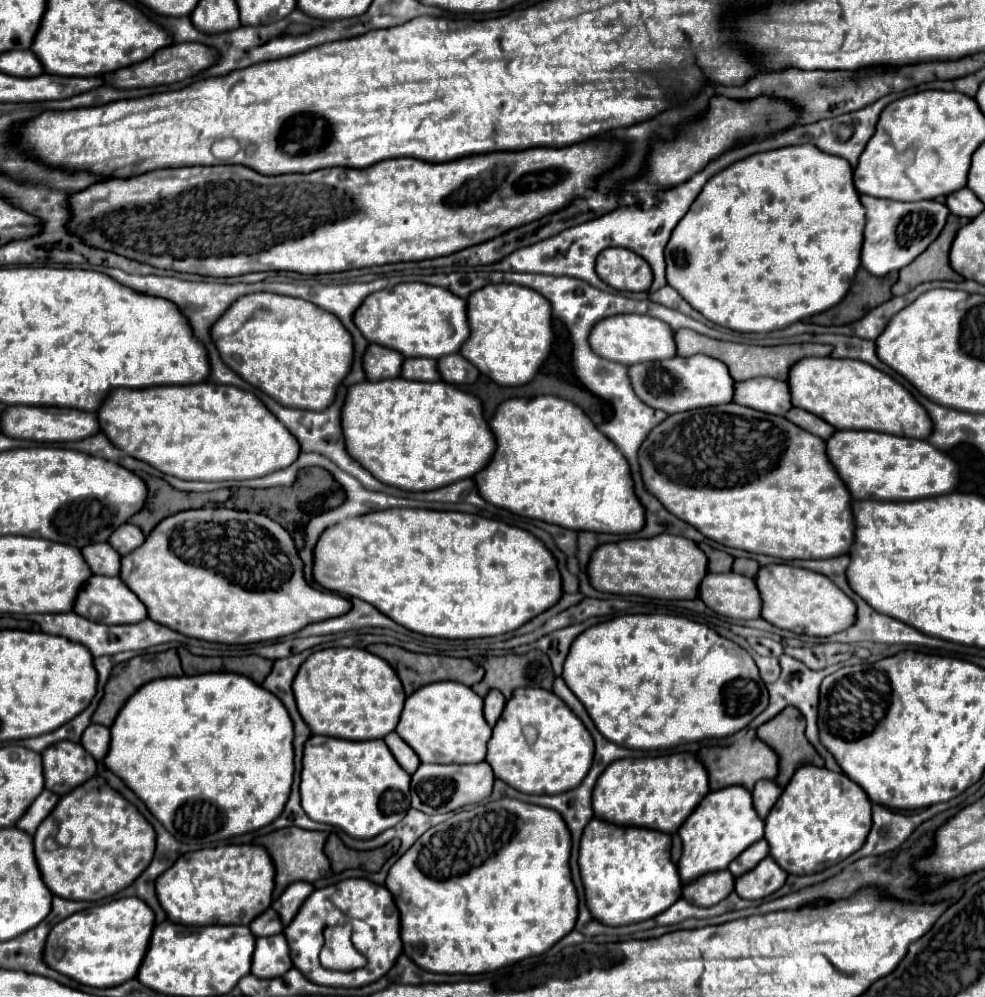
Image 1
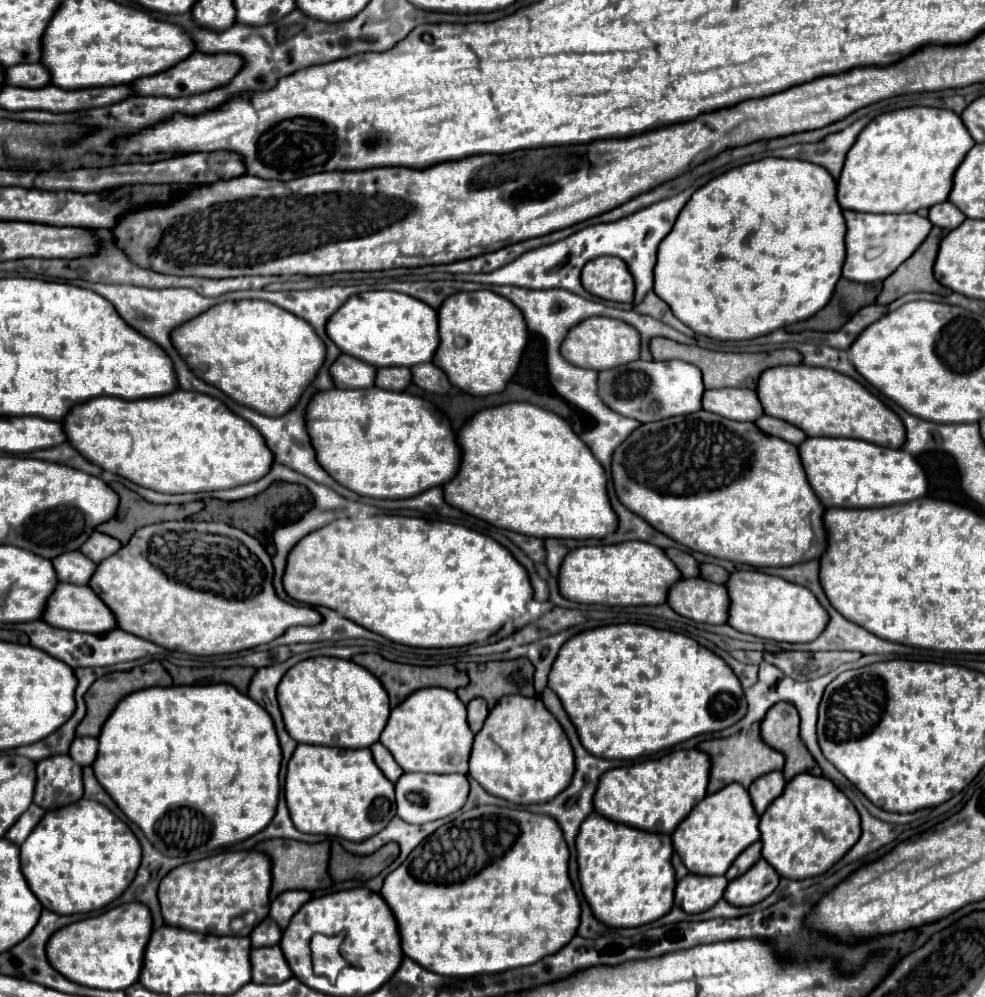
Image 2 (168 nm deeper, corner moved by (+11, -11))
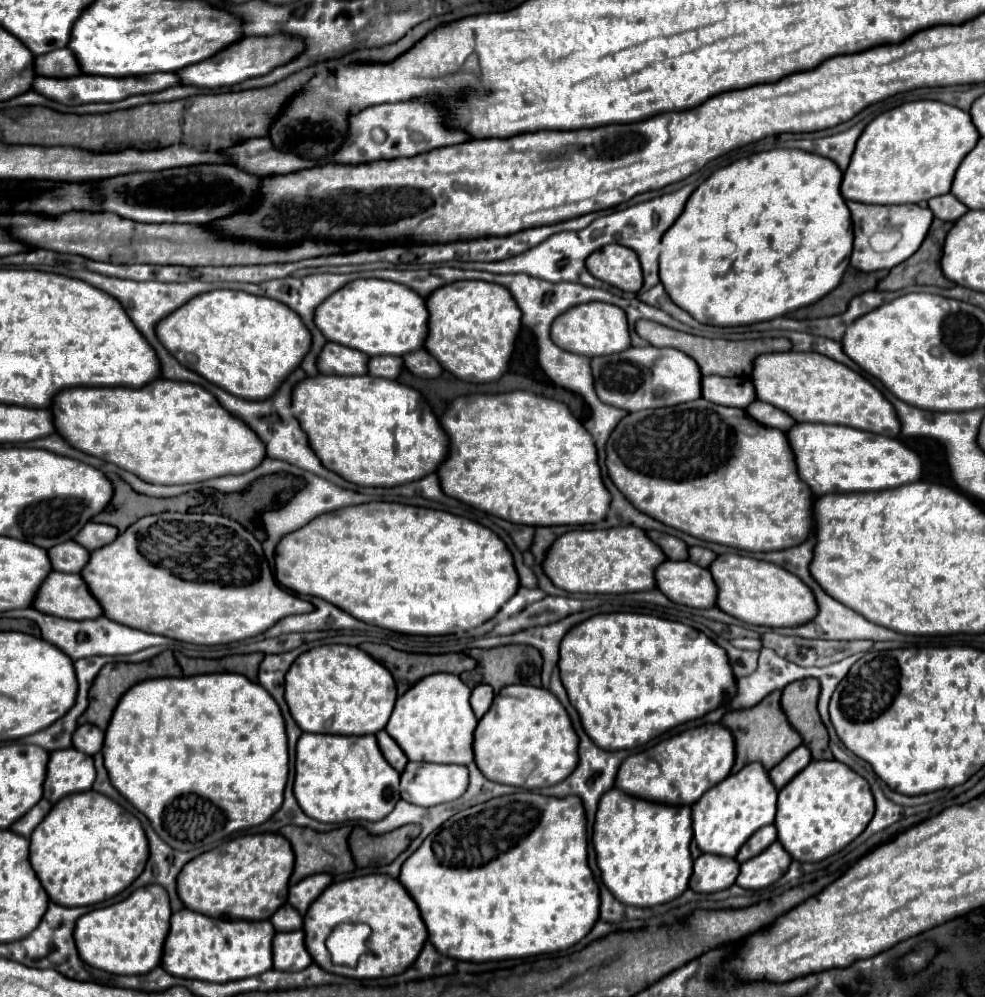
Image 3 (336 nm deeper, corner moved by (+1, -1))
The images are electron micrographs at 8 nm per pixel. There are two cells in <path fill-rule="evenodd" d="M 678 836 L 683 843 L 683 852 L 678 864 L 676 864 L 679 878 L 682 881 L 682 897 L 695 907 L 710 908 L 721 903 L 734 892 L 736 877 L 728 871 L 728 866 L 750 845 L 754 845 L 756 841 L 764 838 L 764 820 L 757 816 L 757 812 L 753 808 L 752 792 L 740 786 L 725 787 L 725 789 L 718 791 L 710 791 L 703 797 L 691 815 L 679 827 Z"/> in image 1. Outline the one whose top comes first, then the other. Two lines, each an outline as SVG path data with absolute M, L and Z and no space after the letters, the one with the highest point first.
M740 786L710 791L678 829L682 853L676 867L682 884L692 883L707 873L728 870L728 866L756 841L764 838L764 820L755 812L752 792Z
M728 870L707 873L692 883L682 884L682 897L695 907L713 907L734 892L735 879Z

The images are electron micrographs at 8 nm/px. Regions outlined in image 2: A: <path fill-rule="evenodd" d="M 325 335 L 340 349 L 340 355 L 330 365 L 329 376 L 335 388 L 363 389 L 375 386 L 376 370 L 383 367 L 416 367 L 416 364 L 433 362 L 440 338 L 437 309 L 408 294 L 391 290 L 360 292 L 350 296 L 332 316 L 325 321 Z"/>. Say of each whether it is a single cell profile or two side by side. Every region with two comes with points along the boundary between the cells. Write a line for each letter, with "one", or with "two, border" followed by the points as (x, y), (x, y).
A: two, border (341, 353), (351, 355), (377, 368)

